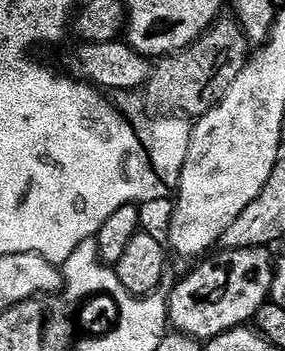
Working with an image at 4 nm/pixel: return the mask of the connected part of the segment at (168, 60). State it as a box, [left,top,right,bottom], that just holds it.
[146,16,250,119]

